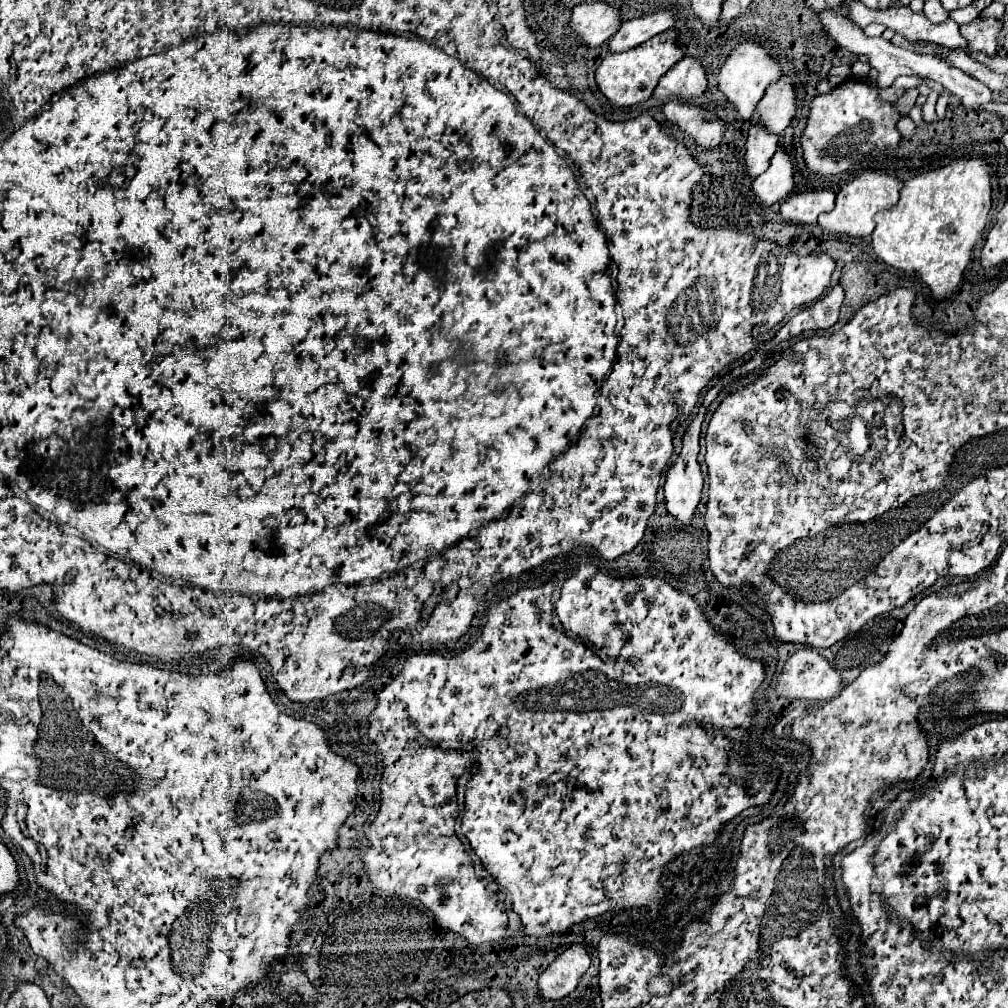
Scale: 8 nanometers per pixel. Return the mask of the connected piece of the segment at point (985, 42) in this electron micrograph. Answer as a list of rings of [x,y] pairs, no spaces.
[[[975,18],[969,24],[961,26],[961,36],[969,40],[969,50],[995,54],[997,52],[997,36],[1001,32],[1001,20],[993,18]]]

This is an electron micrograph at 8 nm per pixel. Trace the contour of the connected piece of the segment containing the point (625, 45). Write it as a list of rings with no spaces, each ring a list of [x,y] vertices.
[[[661,10],[653,12],[635,20],[629,20],[621,26],[621,30],[609,40],[609,50],[611,52],[625,52],[631,50],[649,38],[673,28],[677,16],[671,10]]]

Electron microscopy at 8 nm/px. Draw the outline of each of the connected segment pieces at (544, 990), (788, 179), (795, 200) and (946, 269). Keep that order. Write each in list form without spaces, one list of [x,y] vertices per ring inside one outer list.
[[[583,946],[565,950],[538,979],[539,996],[543,1000],[561,1000],[577,988],[579,978],[587,972],[591,958]]]
[[[779,144],[775,156],[771,158],[771,166],[753,180],[753,190],[763,204],[783,202],[795,186],[793,176],[793,158],[791,154]]]
[[[809,190],[791,194],[781,204],[781,214],[785,220],[795,224],[817,224],[821,212],[829,212],[835,206],[835,192],[831,190]]]
[[[955,158],[947,166],[909,178],[907,182],[903,182],[899,202],[891,210],[879,212],[875,218],[877,226],[871,234],[875,254],[893,268],[905,270],[909,274],[919,274],[937,300],[951,296],[961,282],[963,272],[971,260],[973,246],[979,242],[987,224],[987,216],[991,210],[991,190],[993,186],[989,164],[983,158]]]

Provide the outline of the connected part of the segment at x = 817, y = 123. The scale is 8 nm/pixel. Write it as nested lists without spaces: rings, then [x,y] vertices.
[[[851,76],[831,94],[817,94],[811,100],[809,122],[801,136],[805,164],[811,172],[817,172],[821,176],[849,172],[861,154],[867,154],[873,148],[883,150],[899,144],[899,118],[901,114],[893,108],[893,104],[879,100],[875,88]]]

